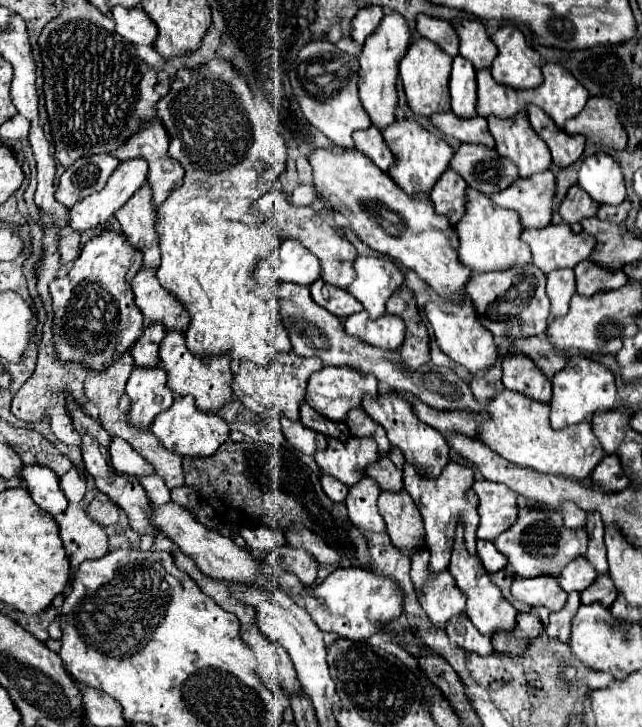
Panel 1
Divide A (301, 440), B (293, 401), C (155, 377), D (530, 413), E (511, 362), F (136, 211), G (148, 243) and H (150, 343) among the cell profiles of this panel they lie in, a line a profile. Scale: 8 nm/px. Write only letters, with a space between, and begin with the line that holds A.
A
B
C
D
E
F G
H

